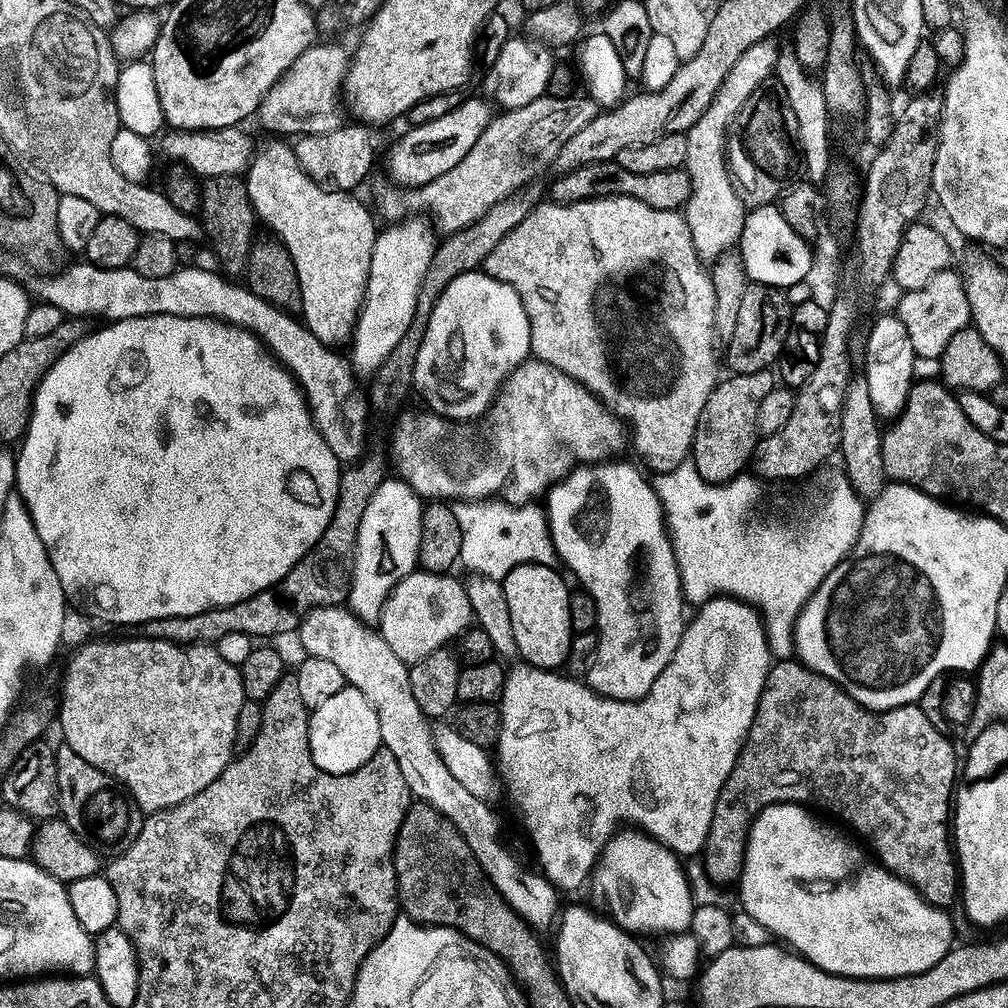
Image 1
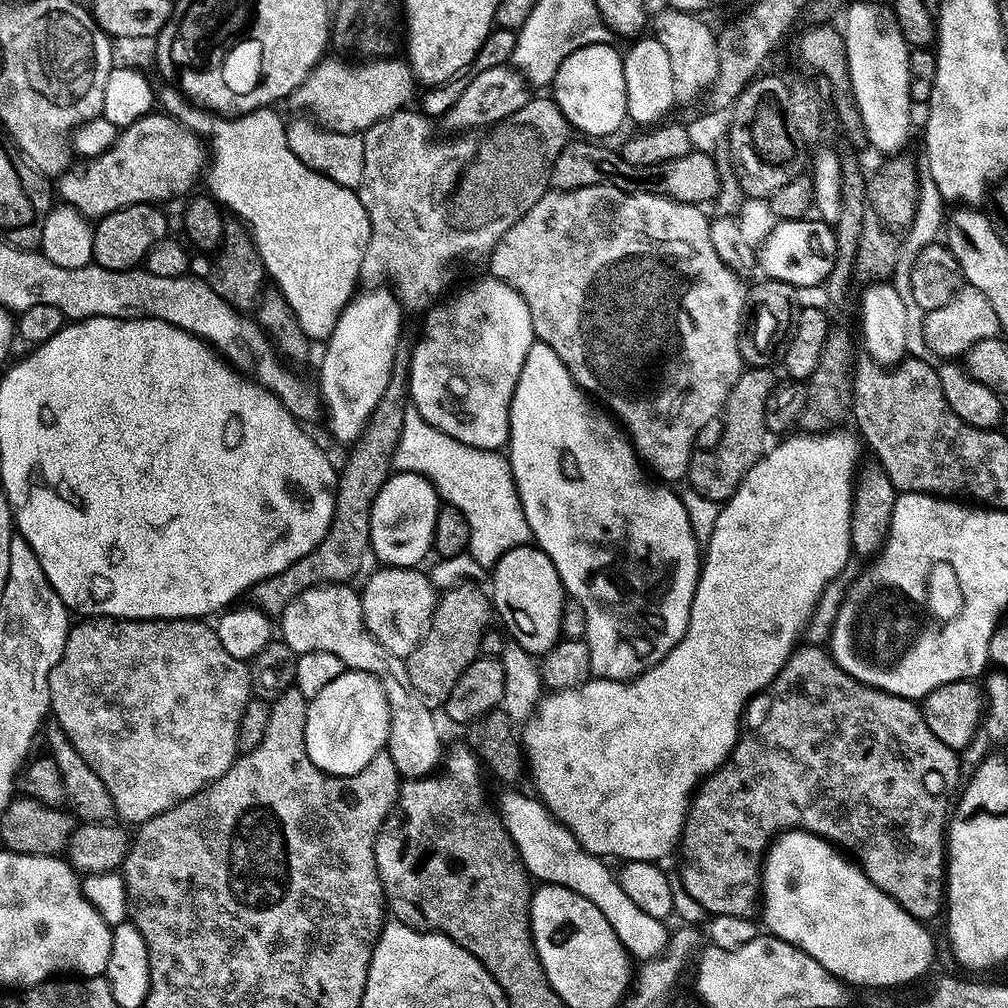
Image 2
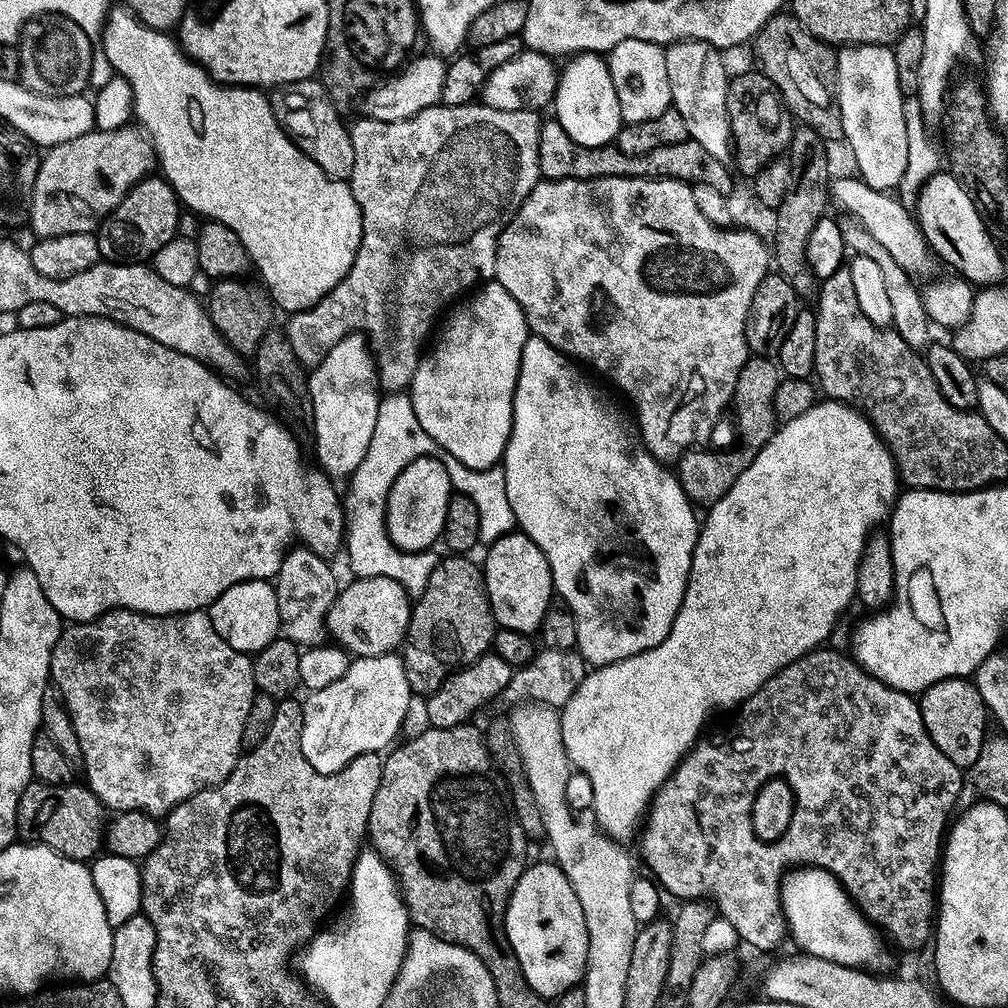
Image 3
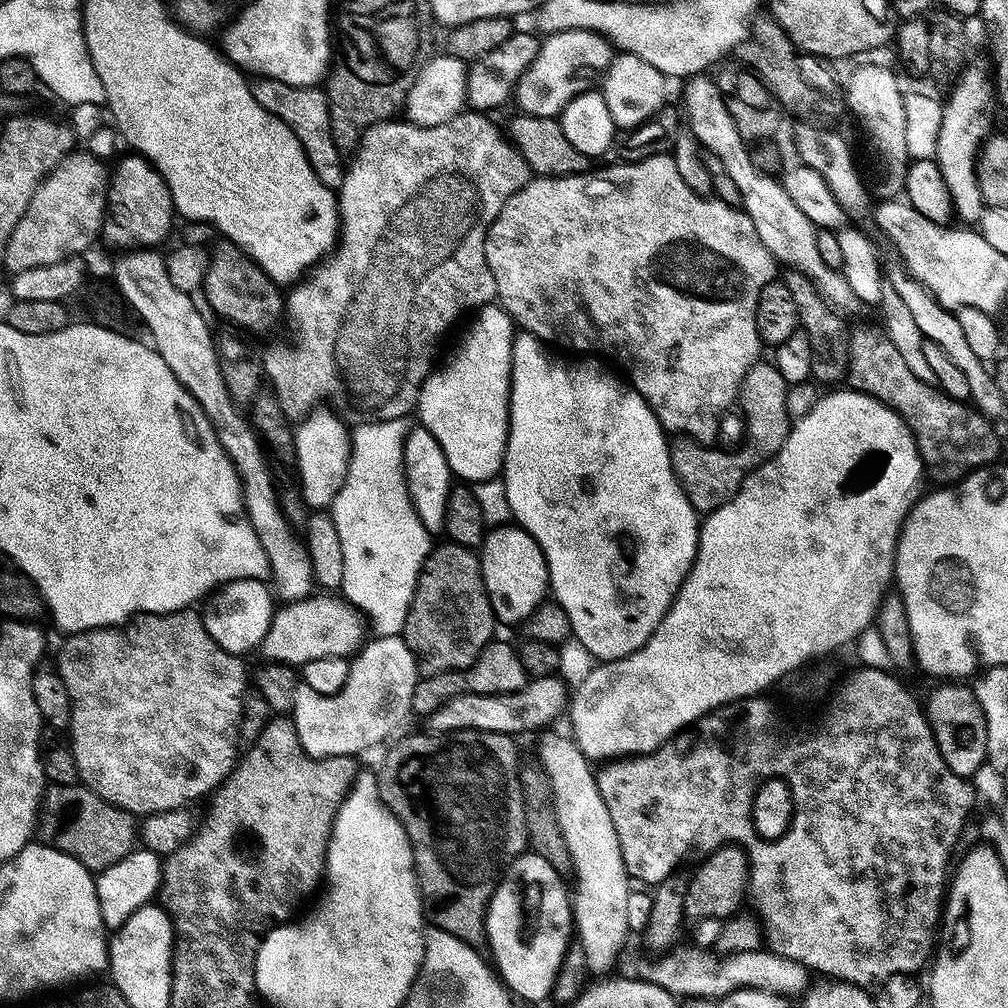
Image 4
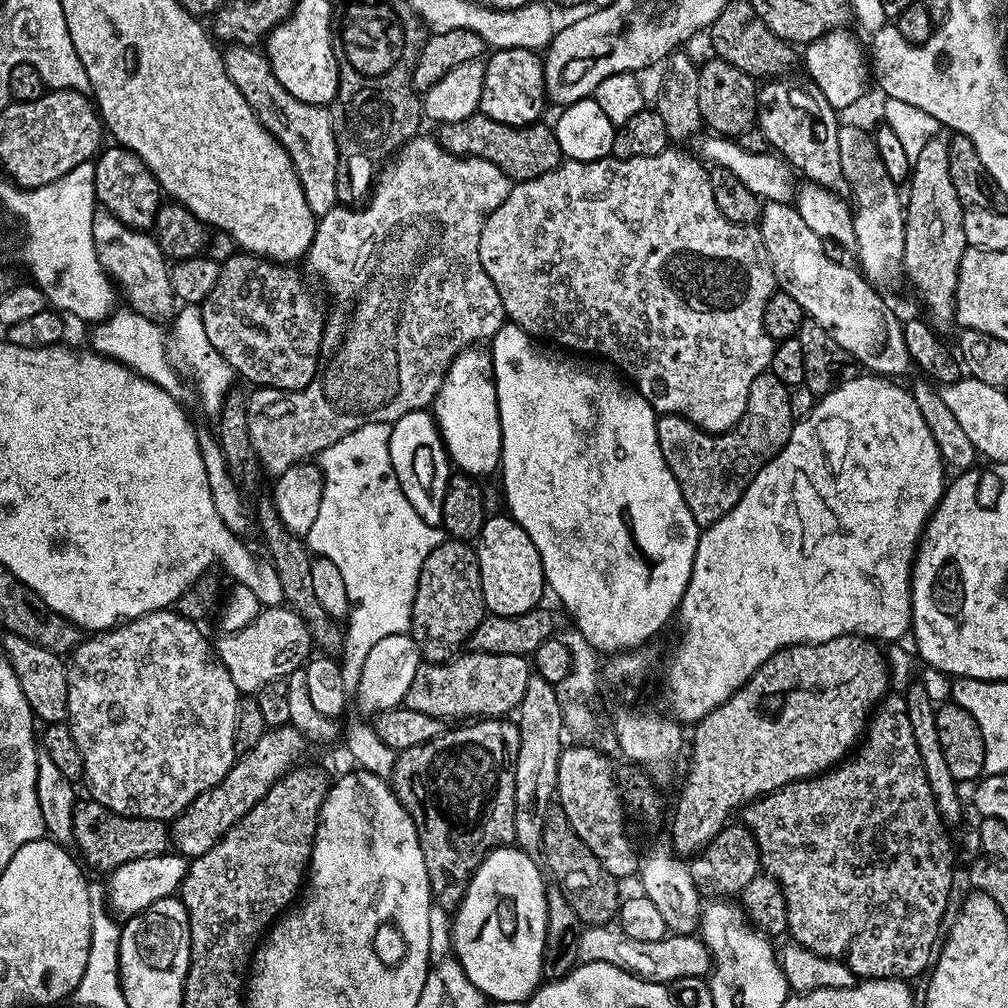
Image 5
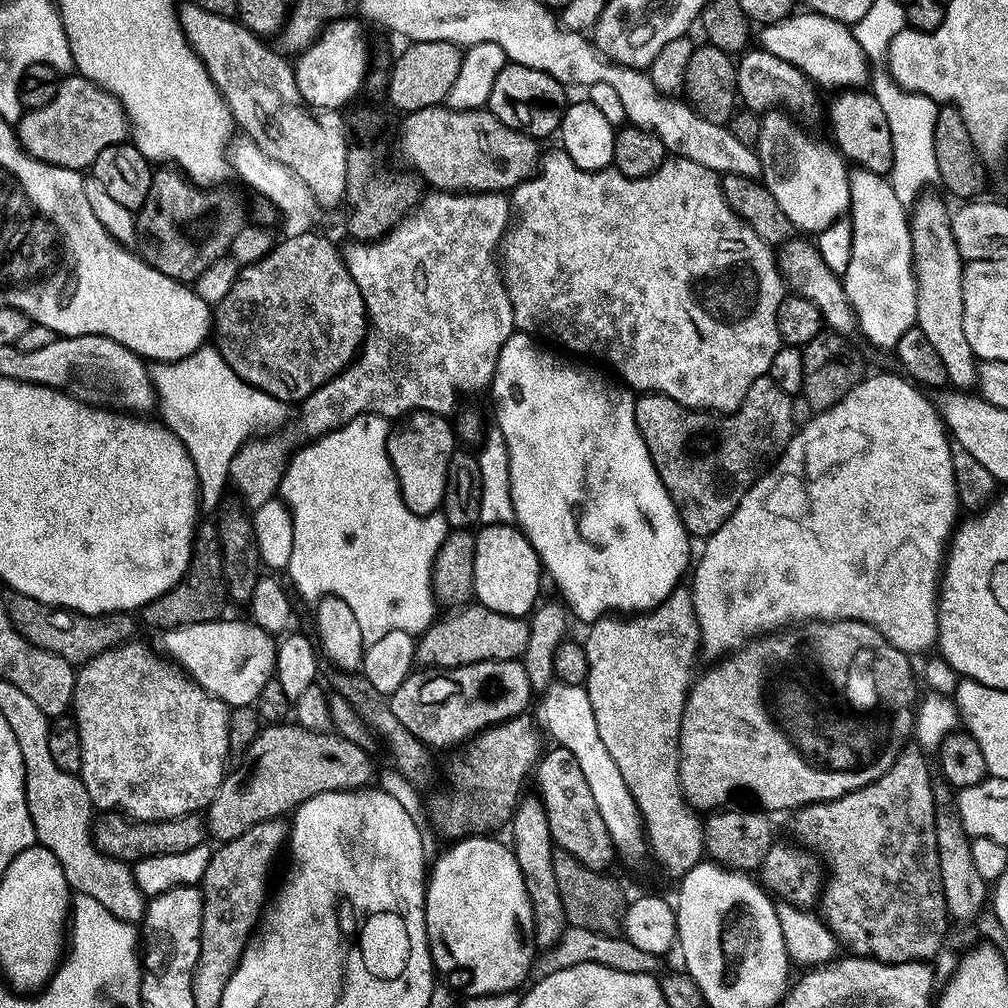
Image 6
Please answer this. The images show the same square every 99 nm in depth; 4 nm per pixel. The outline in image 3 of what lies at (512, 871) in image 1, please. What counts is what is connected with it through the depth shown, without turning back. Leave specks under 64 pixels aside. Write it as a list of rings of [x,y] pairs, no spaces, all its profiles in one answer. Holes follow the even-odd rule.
[[[306,546],[291,547],[285,553],[274,577],[273,588],[278,598],[278,614],[281,637],[294,641],[299,647],[315,647],[323,643],[326,636],[327,614],[336,599],[340,584],[323,557]]]

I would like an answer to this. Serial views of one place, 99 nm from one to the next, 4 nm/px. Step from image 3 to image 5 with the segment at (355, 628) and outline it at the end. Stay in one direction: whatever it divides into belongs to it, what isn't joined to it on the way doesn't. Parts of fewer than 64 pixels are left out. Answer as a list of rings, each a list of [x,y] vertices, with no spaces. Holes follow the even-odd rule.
[[[287,606],[264,608],[256,615],[254,622],[250,622],[250,626],[219,638],[220,645],[217,648],[215,645],[215,655],[230,678],[234,678],[234,686],[242,694],[255,694],[266,682],[291,676],[293,672],[303,669],[314,652],[308,623]]]

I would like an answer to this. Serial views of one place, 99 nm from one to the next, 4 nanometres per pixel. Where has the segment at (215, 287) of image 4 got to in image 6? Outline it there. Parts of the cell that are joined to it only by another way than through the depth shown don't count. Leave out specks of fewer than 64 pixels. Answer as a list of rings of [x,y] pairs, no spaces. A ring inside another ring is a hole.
[[[300,232],[297,236],[282,241],[281,244],[279,241],[272,251],[268,252],[260,261],[243,265],[226,296],[214,305],[214,333],[216,332],[214,344],[230,366],[230,370],[234,370],[234,374],[238,374],[238,378],[245,380],[251,388],[262,390],[273,396],[274,399],[285,402],[291,402],[291,400],[302,402],[307,396],[314,394],[314,390],[322,387],[327,380],[331,380],[333,376],[347,368],[356,359],[369,327],[368,313],[364,310],[364,299],[350,270],[344,264],[341,249],[339,247],[336,249],[326,237],[319,236],[316,232]]]

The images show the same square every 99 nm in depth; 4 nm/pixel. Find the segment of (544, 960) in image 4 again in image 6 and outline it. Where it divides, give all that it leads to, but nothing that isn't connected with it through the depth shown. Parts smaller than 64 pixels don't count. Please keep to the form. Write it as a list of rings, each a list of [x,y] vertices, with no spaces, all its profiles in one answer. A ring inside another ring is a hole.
[[[488,834],[465,836],[457,839],[449,852],[441,851],[433,864],[431,861],[424,889],[424,929],[428,935],[433,965],[437,969],[446,967],[449,956],[458,967],[465,968],[472,975],[472,988],[476,996],[491,996],[519,989],[519,984],[527,978],[528,972],[530,976],[534,968],[531,902],[522,870],[511,847],[505,841],[503,844],[490,837]]]

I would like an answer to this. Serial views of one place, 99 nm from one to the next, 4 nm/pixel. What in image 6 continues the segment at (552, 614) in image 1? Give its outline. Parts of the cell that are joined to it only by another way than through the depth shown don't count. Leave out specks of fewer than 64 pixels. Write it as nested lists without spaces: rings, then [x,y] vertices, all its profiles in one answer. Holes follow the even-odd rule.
[[[485,524],[475,533],[473,590],[482,606],[507,616],[527,617],[536,608],[540,596],[542,565],[540,555],[519,527],[509,524]]]

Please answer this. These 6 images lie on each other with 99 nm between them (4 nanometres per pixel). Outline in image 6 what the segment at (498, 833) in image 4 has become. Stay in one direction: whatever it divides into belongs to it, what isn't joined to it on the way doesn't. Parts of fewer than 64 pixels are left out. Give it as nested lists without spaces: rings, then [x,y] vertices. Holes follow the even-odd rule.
[[[521,714],[512,717],[510,720],[503,720],[501,724],[493,724],[491,728],[473,736],[459,749],[460,752],[448,764],[444,776],[448,779],[448,789],[445,792],[436,792],[432,797],[427,797],[426,811],[427,817],[433,829],[445,832],[451,838],[463,838],[473,834],[484,834],[488,828],[500,828],[509,823],[512,818],[513,809],[521,799],[520,787],[524,784],[524,775],[531,773],[535,769],[541,755],[540,736],[541,729],[537,721],[528,717],[528,714]]]

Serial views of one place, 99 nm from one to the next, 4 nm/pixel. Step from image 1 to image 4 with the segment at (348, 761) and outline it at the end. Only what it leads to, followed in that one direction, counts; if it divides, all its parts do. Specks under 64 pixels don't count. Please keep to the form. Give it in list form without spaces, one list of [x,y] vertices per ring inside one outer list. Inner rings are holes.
[[[402,635],[369,639],[349,663],[346,686],[342,686],[338,694],[323,696],[318,694],[318,690],[310,690],[310,686],[303,682],[298,686],[290,719],[296,724],[300,744],[311,756],[317,758],[344,758],[340,756],[352,756],[355,752],[364,752],[382,743],[399,726],[400,719],[412,712],[417,679],[416,655],[408,648]]]

